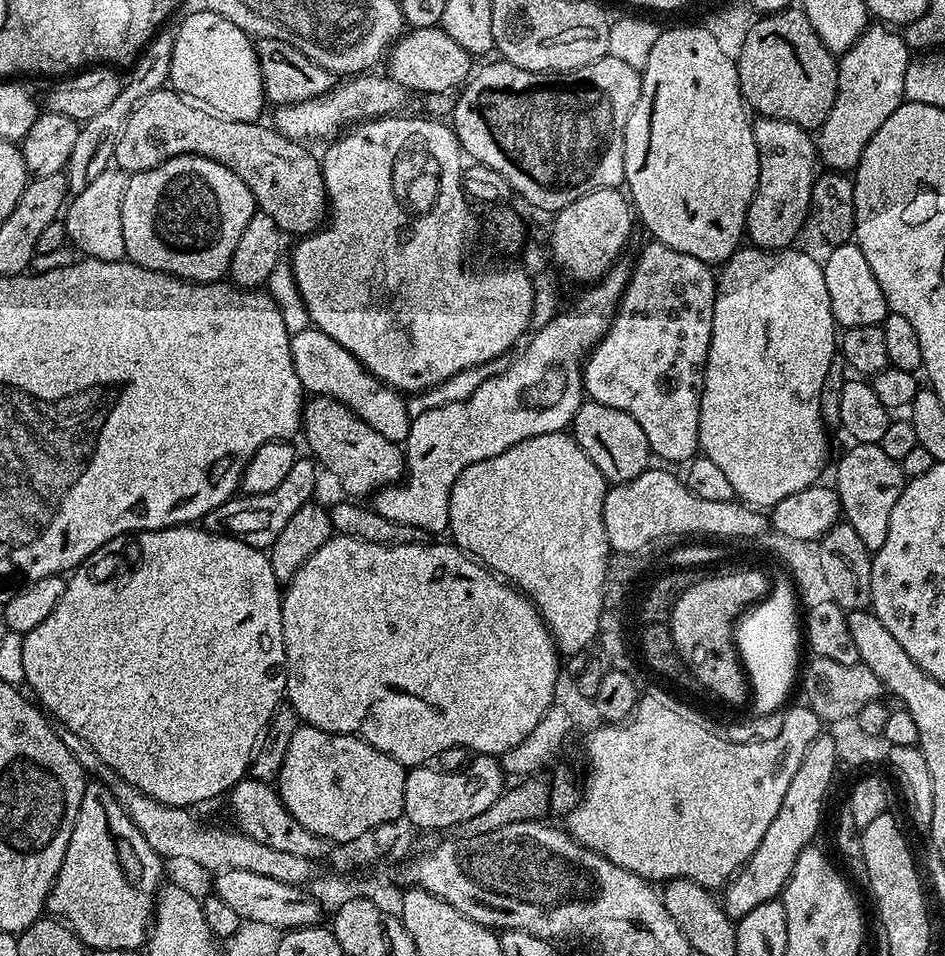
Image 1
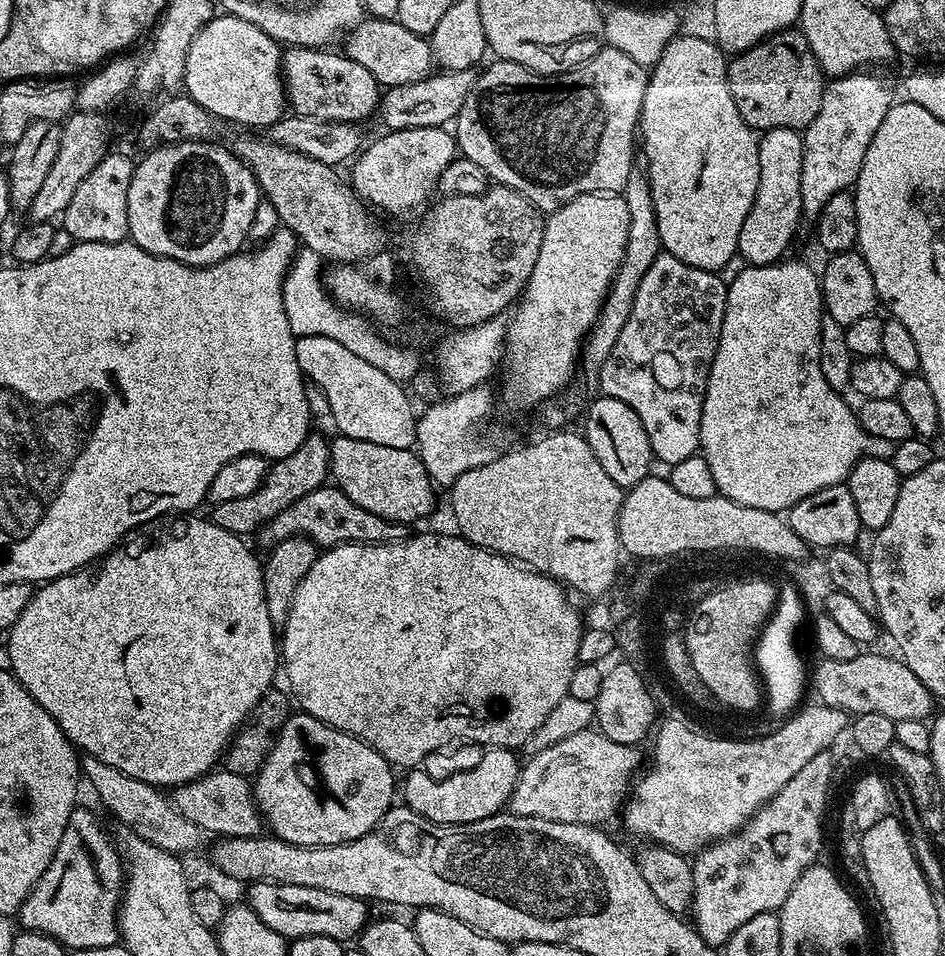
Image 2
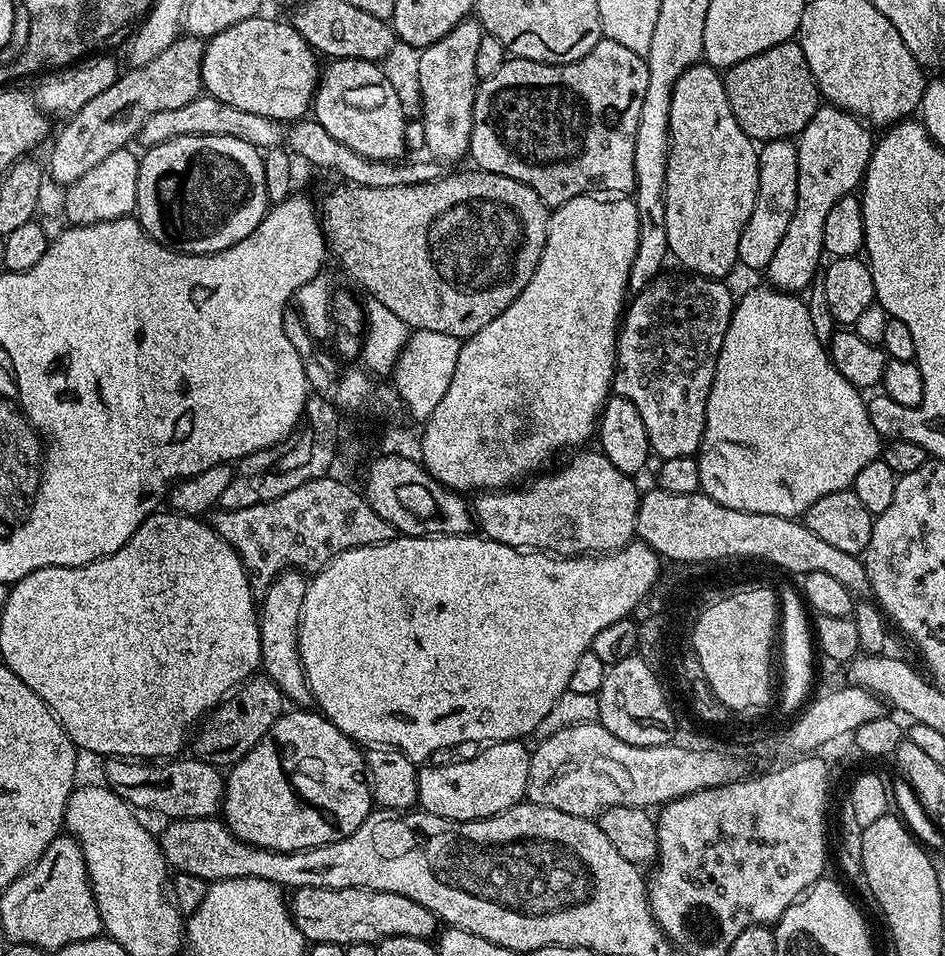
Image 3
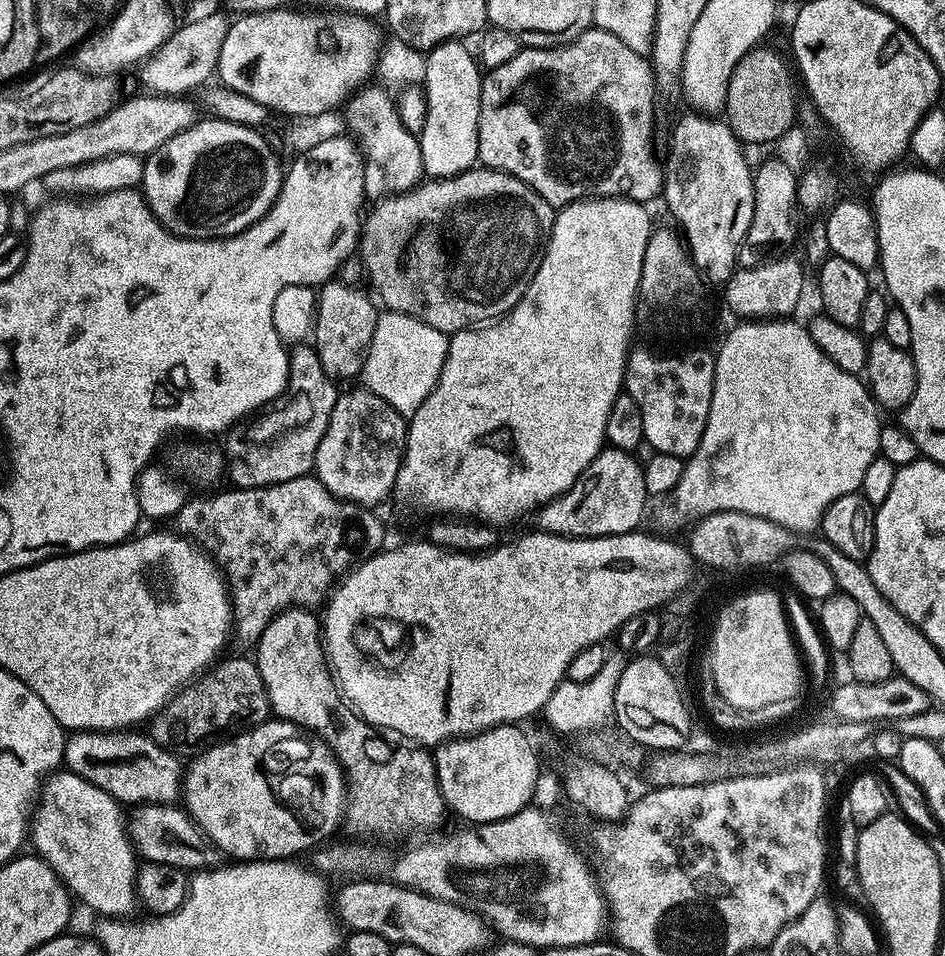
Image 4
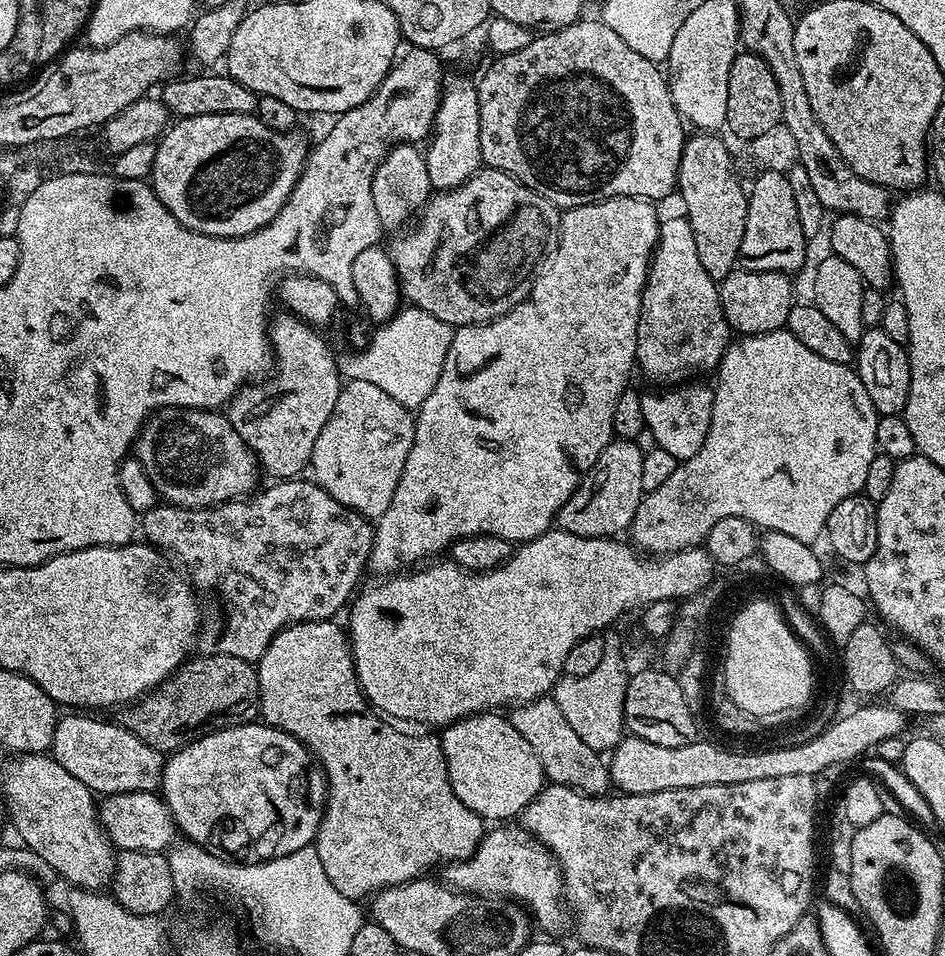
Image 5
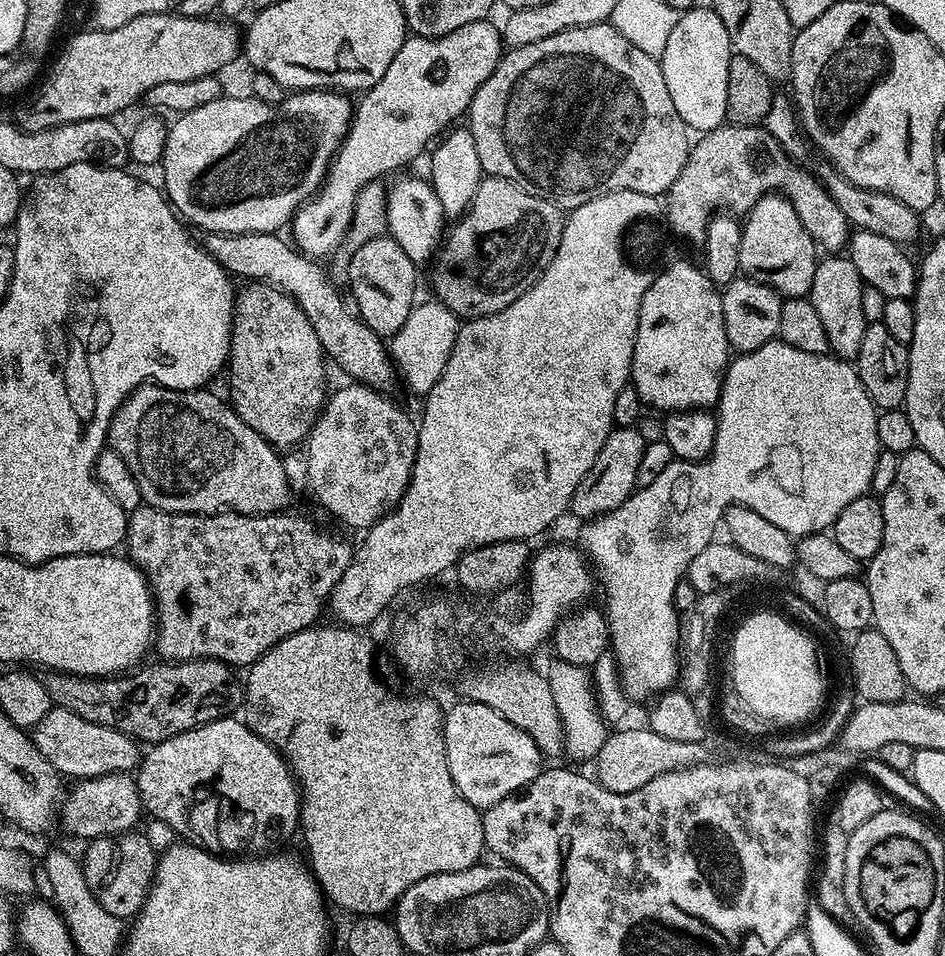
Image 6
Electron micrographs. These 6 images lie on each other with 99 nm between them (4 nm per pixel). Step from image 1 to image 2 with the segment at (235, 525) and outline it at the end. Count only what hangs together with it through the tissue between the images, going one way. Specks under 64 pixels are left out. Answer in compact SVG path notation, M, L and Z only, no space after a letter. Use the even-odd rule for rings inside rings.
M310 434L302 442L302 446L294 450L294 454L275 461L269 467L262 486L254 490L254 494L246 494L246 498L234 498L234 502L211 505L210 518L218 526L222 526L222 530L230 530L241 538L247 537L247 532L252 532L255 528L256 531L263 529L268 521L275 518L282 510L286 510L286 506L298 502L298 498L325 487L331 467L329 441L327 439L324 441L316 434Z

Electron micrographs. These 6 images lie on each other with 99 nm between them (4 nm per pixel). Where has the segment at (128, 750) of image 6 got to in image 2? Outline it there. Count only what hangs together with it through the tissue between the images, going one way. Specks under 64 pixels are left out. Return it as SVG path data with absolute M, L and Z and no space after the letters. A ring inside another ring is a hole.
M213 770L197 780L171 789L170 801L182 814L182 817L200 828L201 833L213 832L213 837L260 836L262 817L256 805L253 785L249 777L230 774L223 770Z

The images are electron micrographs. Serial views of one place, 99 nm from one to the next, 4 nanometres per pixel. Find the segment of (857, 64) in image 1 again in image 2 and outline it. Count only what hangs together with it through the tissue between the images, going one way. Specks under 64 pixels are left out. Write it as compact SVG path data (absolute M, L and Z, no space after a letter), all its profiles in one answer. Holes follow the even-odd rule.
M857 70L825 83L822 106L814 122L802 132L802 210L805 217L819 216L834 194L849 191L855 185L866 150L870 150L870 142L874 142L874 134L878 134L878 126L882 126L882 118L886 118L893 103L891 86L872 70Z

